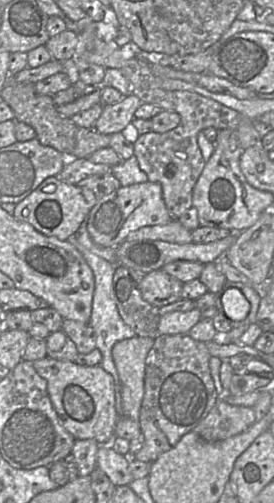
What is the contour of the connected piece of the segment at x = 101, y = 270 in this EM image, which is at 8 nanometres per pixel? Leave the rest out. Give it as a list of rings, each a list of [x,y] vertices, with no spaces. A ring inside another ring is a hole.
[[[70,238],[70,242],[80,251],[85,261],[91,268],[94,280],[95,289],[92,302],[92,312],[89,324],[93,328],[96,334],[96,348],[102,354],[102,361],[99,364],[107,373],[114,375],[115,379],[120,382],[119,374],[114,364],[112,357],[113,346],[124,339],[136,337],[135,331],[124,323],[121,316],[119,315],[116,302],[114,300],[114,291],[112,286],[114,273],[119,266],[118,264],[112,264],[105,259],[93,254],[85,246],[81,246],[76,241]]]

